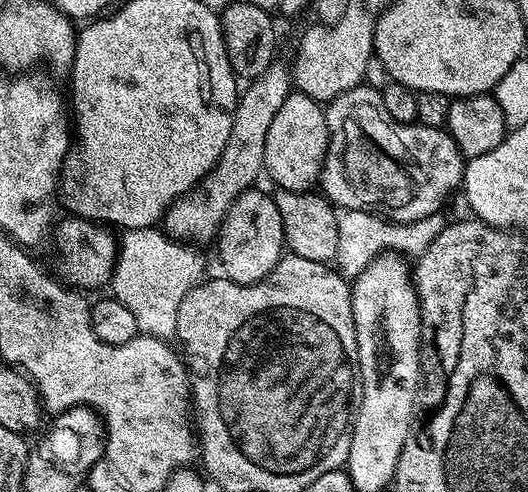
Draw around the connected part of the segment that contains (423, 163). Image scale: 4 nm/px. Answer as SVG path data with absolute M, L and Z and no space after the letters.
M363 84L352 88L348 92L344 92L338 98L334 98L325 107L326 123L328 124L328 148L326 149L326 159L322 165L322 177L320 179L320 190L325 197L329 198L335 207L345 210L366 210L384 212L385 217L391 222L404 223L418 220L424 220L425 217L439 213L443 209L441 207L450 198L450 193L454 189L462 186L462 176L464 173L464 159L458 146L454 143L454 137L445 129L436 127L426 127L421 124L411 124L405 126L396 120L392 120L392 116L388 116L388 108L384 108L384 100L381 93L377 89L373 90L370 84Z

